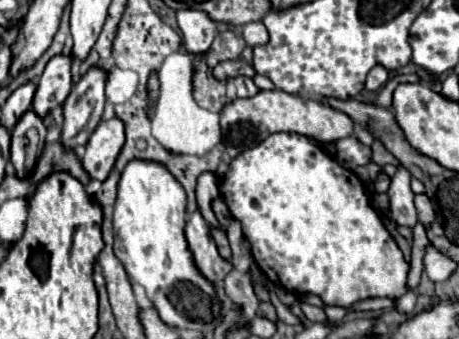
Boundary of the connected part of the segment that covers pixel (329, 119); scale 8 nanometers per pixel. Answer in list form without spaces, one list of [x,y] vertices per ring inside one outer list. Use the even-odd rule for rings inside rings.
[[[259,90],[251,98],[235,98],[221,110],[221,130],[223,144],[231,158],[239,152],[255,148],[267,136],[275,132],[297,132],[321,142],[333,142],[353,134],[353,122],[345,112],[339,112],[319,100],[291,96],[283,90]]]

